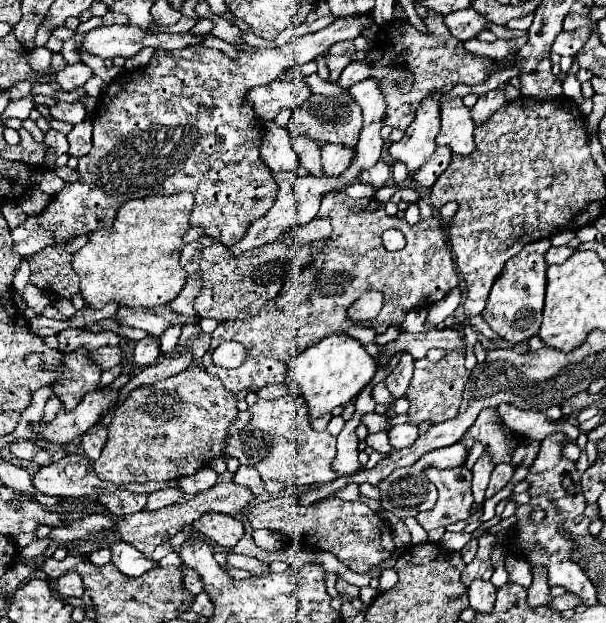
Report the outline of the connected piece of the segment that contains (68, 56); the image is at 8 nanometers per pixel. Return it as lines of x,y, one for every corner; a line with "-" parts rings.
76,33
74,37
71,37
70,39
67,39
63,43
63,47
60,51
64,59
67,61
69,65
74,65
78,62
80,62
80,57
76,53
76,46
78,43
83,41
86,33

